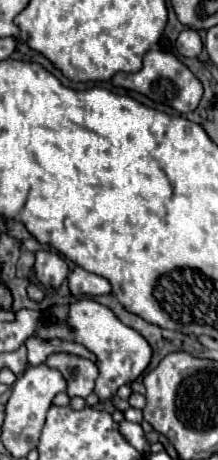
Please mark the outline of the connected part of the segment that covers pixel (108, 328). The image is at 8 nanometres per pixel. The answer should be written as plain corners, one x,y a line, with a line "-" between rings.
80,299
74,305
70,305
68,323
42,323
42,327
38,329
38,335
44,339
58,337
58,339
78,341
96,353
100,375
94,391
100,397
100,401
114,397
120,385
128,385
130,381
134,381
148,367
152,357
152,349
148,341
138,331
124,325
108,307
92,299

